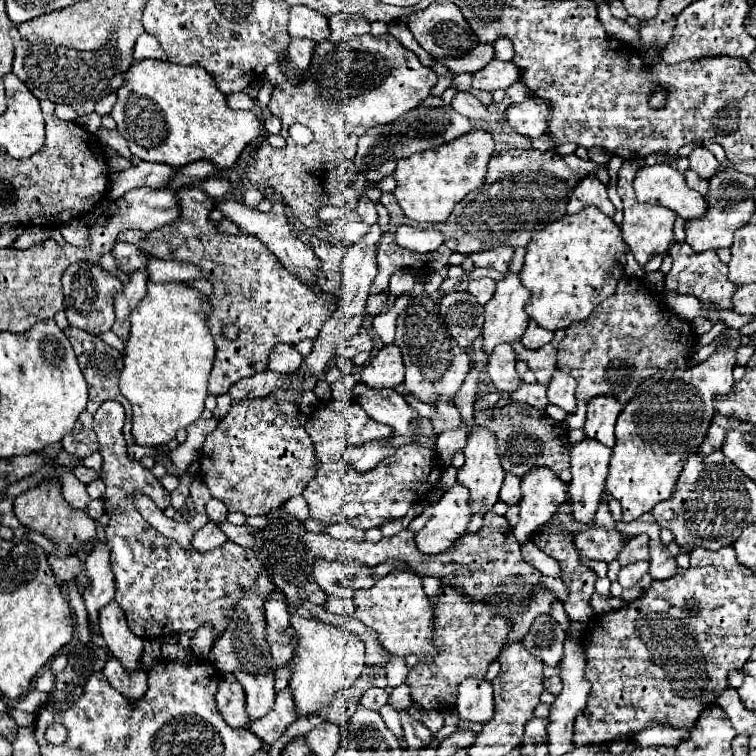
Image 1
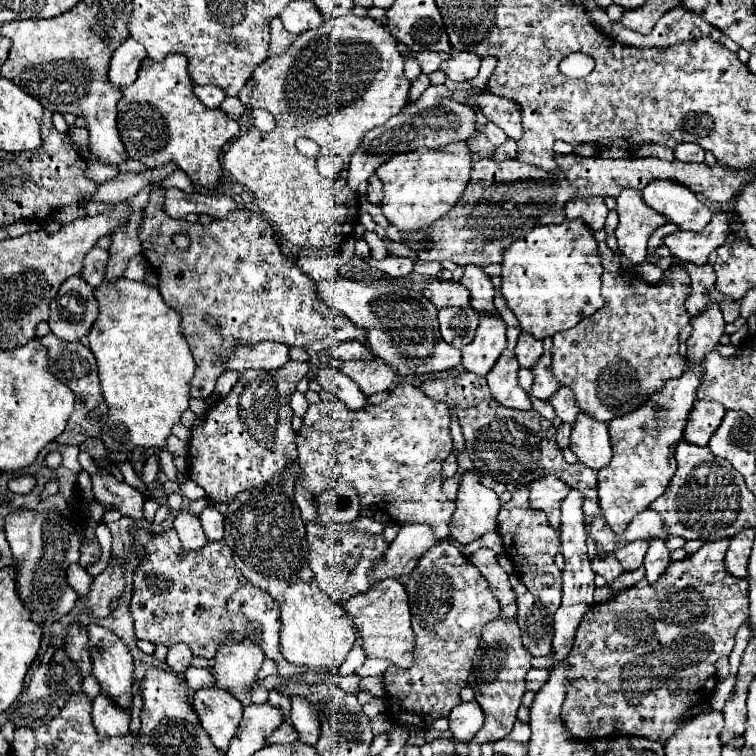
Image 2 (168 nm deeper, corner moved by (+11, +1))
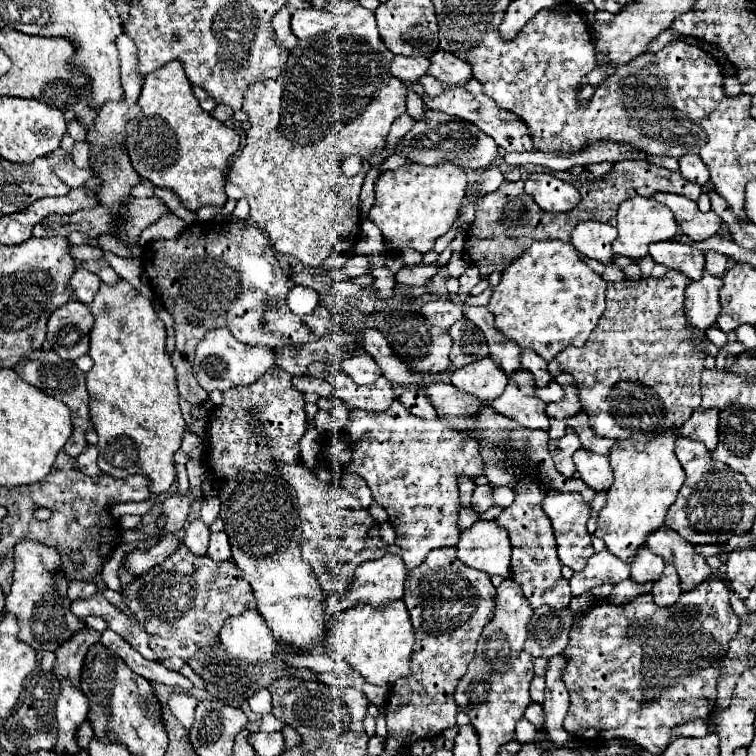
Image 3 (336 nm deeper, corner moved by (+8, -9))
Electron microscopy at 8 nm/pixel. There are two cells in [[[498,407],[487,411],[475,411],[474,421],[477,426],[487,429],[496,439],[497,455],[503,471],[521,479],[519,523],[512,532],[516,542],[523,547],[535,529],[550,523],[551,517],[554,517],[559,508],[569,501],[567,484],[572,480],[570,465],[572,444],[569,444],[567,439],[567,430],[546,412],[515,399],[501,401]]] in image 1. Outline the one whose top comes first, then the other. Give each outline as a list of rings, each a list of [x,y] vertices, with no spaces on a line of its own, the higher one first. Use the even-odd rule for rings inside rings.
[[[507,399],[499,402],[498,407],[487,411],[475,411],[474,421],[477,426],[487,429],[496,439],[497,455],[503,471],[522,479],[533,469],[551,469],[562,482],[569,484],[572,480],[572,444],[569,444],[567,439],[567,430],[546,412],[528,406],[526,402]]]
[[[533,469],[521,479],[518,524],[512,529],[516,542],[523,547],[535,529],[550,523],[551,517],[569,501],[567,484],[551,469]]]

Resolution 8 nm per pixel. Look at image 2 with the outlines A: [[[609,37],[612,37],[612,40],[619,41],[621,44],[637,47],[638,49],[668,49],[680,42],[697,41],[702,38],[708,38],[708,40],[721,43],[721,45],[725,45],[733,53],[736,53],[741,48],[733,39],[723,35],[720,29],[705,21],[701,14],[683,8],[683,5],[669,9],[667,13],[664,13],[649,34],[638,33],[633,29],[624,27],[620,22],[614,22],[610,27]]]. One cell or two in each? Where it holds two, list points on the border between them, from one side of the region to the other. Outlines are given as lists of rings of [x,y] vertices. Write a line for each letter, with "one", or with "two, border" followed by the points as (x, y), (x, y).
A: one

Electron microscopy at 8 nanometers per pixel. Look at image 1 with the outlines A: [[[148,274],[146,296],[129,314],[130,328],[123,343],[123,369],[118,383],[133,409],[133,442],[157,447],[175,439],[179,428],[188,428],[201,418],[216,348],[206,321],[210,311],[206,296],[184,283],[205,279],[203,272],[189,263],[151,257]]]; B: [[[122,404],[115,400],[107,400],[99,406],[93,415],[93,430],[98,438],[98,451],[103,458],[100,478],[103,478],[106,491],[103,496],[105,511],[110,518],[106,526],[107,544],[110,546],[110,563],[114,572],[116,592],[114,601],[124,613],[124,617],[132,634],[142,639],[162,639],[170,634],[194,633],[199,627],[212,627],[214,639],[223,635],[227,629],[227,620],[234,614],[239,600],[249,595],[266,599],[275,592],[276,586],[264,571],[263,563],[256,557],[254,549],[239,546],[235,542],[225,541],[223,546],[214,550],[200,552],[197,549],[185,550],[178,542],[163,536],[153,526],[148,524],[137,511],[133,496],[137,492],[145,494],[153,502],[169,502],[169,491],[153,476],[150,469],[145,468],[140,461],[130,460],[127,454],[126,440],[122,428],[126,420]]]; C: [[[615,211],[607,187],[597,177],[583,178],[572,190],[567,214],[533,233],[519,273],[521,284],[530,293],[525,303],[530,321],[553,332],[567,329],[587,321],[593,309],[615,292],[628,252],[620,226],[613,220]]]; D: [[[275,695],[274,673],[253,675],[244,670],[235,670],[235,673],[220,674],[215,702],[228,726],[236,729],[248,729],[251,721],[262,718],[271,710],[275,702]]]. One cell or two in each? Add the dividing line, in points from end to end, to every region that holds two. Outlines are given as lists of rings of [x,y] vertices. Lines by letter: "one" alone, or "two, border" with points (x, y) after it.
A: two, border (150, 279), (155, 282), (167, 280), (183, 282)
B: one
C: two, border (567, 214), (576, 213), (586, 205), (594, 205), (612, 219)
D: two, border (234, 673), (234, 677), (242, 687), (246, 712), (251, 720)

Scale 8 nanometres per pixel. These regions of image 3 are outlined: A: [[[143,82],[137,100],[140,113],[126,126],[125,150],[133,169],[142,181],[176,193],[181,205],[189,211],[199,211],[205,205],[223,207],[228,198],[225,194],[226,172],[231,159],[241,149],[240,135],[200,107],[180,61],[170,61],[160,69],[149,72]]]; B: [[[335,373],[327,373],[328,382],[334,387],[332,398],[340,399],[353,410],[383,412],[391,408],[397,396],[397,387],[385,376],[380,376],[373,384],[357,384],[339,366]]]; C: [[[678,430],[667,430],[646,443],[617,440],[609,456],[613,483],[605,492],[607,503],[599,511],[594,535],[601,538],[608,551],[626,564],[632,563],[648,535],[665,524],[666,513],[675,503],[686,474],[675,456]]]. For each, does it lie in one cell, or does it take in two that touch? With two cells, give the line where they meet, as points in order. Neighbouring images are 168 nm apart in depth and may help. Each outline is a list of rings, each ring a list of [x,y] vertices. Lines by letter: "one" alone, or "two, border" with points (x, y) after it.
A: one
B: one
C: one

